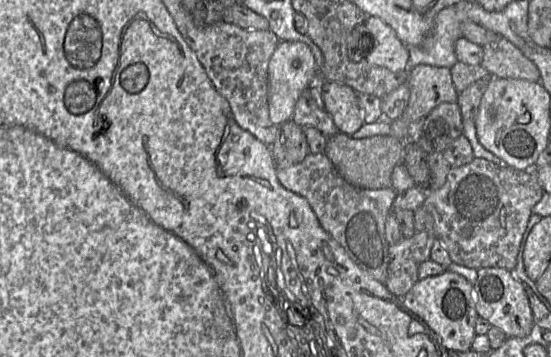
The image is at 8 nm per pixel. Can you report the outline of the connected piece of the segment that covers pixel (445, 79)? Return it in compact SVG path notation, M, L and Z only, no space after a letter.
M418 64L409 72L408 104L402 115L390 123L390 136L408 141L409 126L426 117L443 102L457 102L459 93L452 82L451 71L446 67Z

